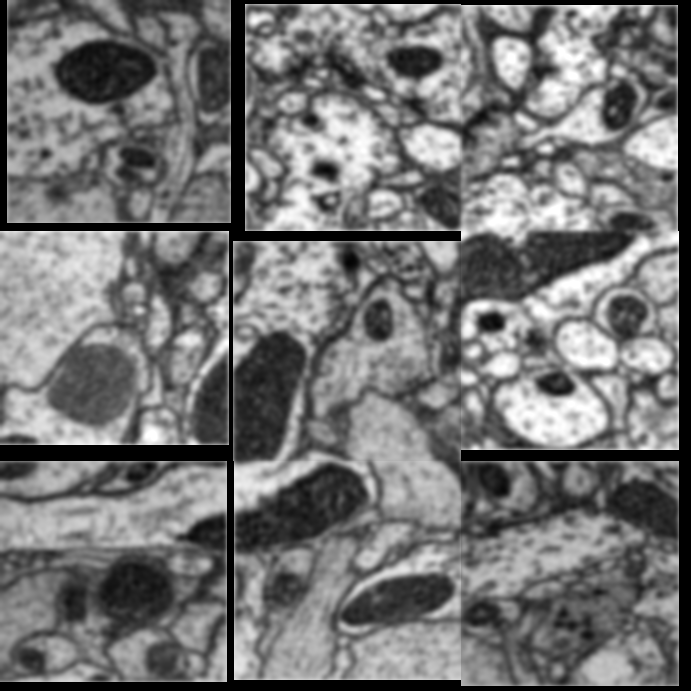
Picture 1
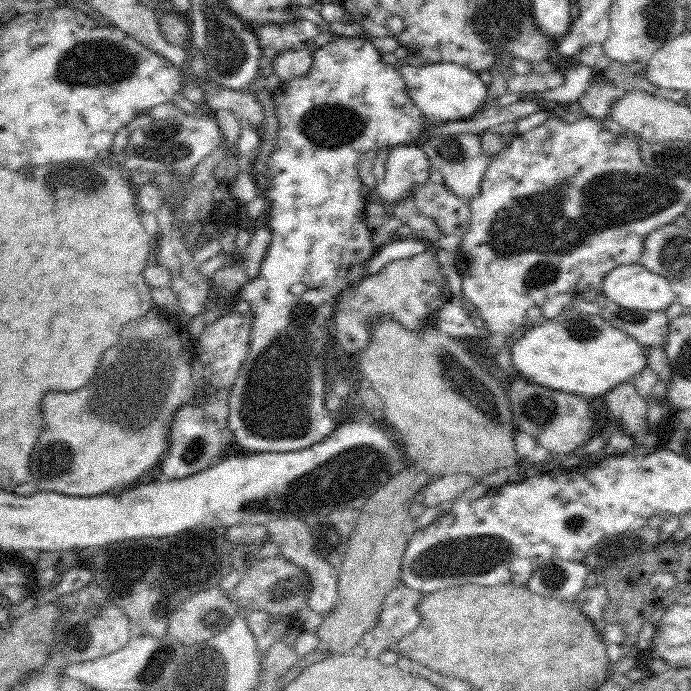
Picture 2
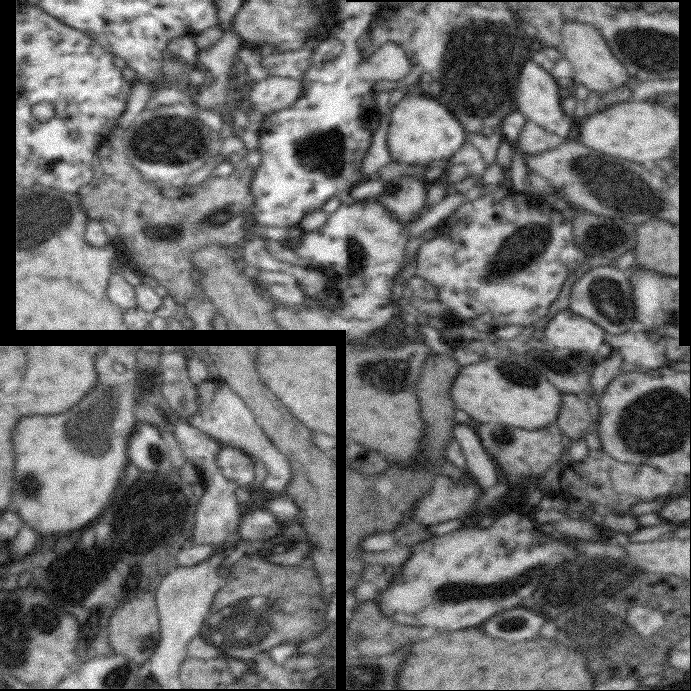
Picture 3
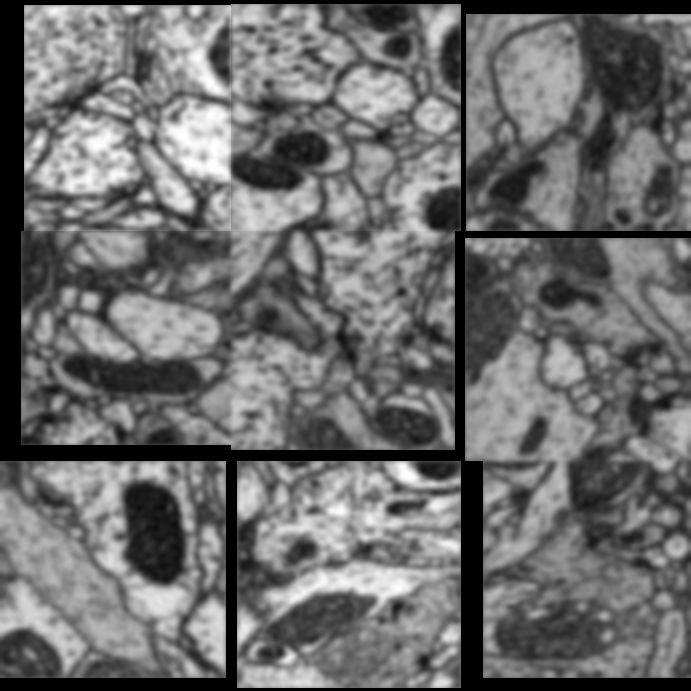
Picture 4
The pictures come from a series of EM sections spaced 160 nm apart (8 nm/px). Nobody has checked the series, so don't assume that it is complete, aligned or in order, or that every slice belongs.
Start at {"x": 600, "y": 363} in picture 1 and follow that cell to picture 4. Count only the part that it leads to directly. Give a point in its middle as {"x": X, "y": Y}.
{"x": 380, "y": 96}

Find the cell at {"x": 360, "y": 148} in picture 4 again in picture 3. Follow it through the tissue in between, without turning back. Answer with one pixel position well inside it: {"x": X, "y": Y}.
{"x": 575, "y": 416}

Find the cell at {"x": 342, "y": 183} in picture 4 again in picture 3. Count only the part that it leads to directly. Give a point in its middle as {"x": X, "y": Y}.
{"x": 518, "y": 452}

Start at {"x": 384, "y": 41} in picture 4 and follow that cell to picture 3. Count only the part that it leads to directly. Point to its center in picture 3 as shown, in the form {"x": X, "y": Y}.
{"x": 602, "y": 295}

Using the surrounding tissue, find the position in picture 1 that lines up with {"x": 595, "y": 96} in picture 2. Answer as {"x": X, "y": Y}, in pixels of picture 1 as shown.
{"x": 551, "y": 163}

